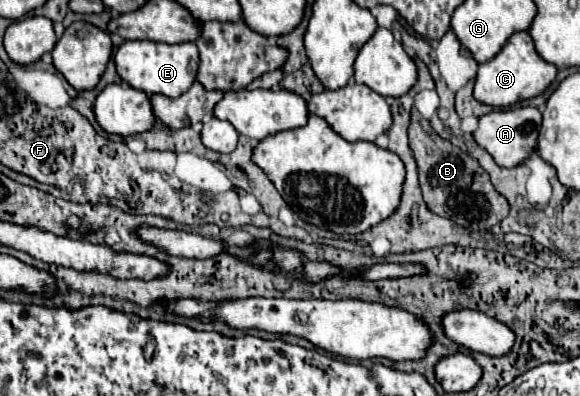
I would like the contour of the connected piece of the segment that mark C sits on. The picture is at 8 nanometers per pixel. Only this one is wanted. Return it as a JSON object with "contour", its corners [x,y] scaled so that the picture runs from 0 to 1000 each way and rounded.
{"contour":[[[890,81],[876,96],[866,126],[841,157],[824,162],[824,187],[817,202],[817,247],[831,263],[845,263],[855,273],[872,273],[897,253],[921,247],[934,237],[948,207],[959,197],[962,172],[941,152],[934,152],[917,111],[910,81]]]}

